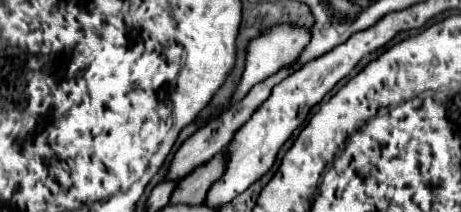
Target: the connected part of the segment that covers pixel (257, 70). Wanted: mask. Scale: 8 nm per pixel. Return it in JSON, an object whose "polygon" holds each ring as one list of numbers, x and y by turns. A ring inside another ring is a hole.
{"polygon":[[275,25,275,29,267,33,267,37,259,37,255,45,249,45,247,65,233,95,233,103,239,101,247,93,247,89,251,89,251,85,289,65,289,61,295,61,309,39,309,29,287,29,287,25]]}

